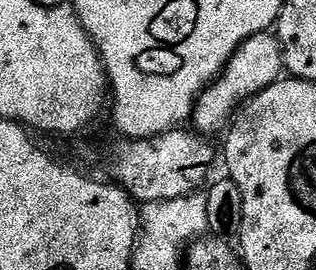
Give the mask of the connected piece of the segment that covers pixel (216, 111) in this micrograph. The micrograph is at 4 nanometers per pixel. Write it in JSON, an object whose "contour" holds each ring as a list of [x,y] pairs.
{"contour":[[[266,32],[248,38],[229,59],[229,65],[222,70],[220,78],[212,86],[202,90],[199,105],[195,110],[195,123],[197,122],[198,126],[196,129],[205,136],[210,136],[209,134],[215,133],[216,130],[224,131],[230,125],[238,107],[256,94],[262,94],[271,83],[278,81],[282,74],[281,48],[276,37]]]}

